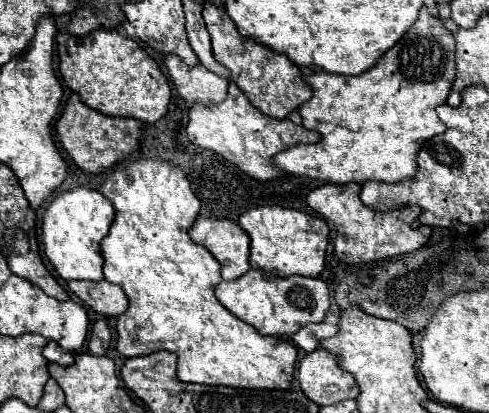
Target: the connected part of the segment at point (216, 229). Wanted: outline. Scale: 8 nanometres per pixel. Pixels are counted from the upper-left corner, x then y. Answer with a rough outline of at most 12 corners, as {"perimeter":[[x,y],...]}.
{"perimeter":[[198,218],[188,234],[220,262],[224,280],[250,270],[236,222]]}

